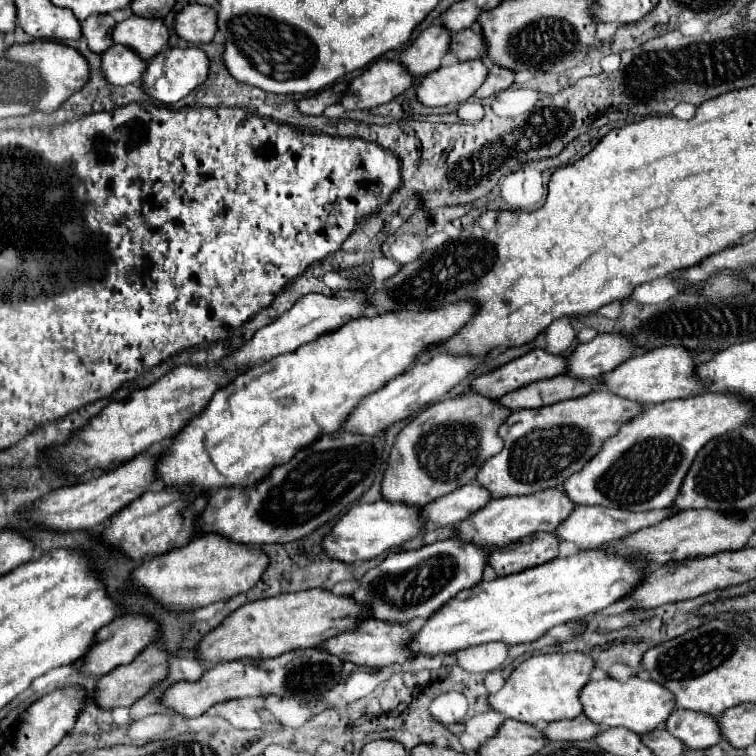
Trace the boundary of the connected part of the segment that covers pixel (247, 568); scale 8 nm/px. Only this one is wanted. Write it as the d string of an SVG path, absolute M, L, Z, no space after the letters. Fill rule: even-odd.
M201 534L187 546L145 562L133 572L133 576L135 584L147 588L155 600L161 600L169 610L179 612L191 608L197 610L247 592L259 582L267 564L267 554L259 548L249 544L231 544L231 540L223 540L223 536Z

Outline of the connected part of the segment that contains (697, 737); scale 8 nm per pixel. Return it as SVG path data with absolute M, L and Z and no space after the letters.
M673 710L665 720L665 728L691 750L711 748L721 740L717 720L691 710Z

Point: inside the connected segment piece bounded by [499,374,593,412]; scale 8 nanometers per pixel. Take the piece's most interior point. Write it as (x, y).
(545, 392)

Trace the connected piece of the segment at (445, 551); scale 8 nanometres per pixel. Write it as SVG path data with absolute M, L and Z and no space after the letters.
M455 536L437 540L419 550L391 552L377 568L363 576L361 588L353 594L353 598L365 604L371 618L377 620L395 620L399 624L415 618L427 620L431 612L439 610L457 592L479 584L483 568L487 566L487 552L487 548L463 542Z

